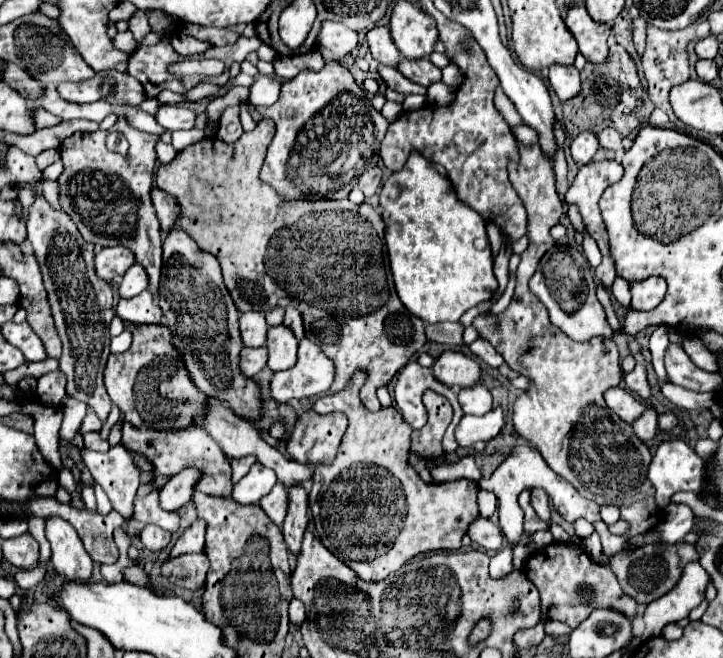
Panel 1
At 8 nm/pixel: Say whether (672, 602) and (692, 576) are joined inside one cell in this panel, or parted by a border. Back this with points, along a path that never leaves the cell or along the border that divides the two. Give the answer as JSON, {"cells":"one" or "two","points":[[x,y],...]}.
{"cells":"one","points":[[686,592]]}

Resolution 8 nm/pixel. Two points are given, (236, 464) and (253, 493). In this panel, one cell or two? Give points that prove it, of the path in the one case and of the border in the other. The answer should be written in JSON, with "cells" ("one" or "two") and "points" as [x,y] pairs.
{"cells":"two","points":[[234,485],[239,483],[249,473],[249,469],[257,462]]}

